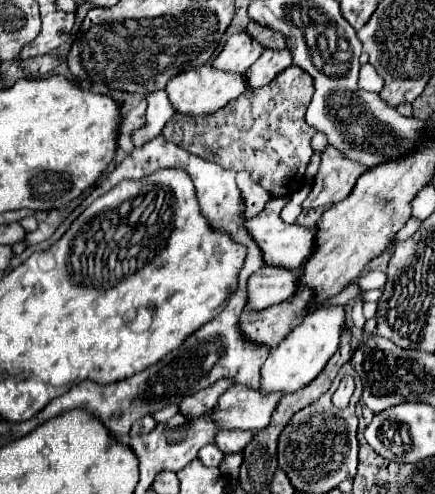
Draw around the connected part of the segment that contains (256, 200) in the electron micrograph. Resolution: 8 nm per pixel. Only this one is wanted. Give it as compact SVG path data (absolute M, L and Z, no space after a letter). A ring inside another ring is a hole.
M241 171L237 175L237 185L239 185L239 191L241 191L241 197L243 197L243 203L245 203L245 209L243 209L243 217L249 219L249 217L255 217L261 213L263 205L271 199L269 193L259 187L257 183L253 183L249 179L249 175L245 175L245 171Z

